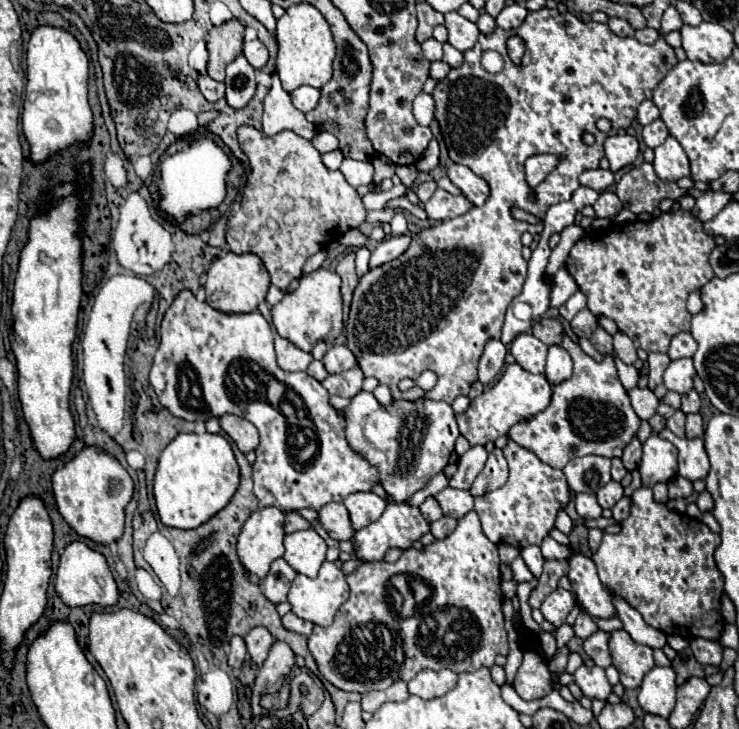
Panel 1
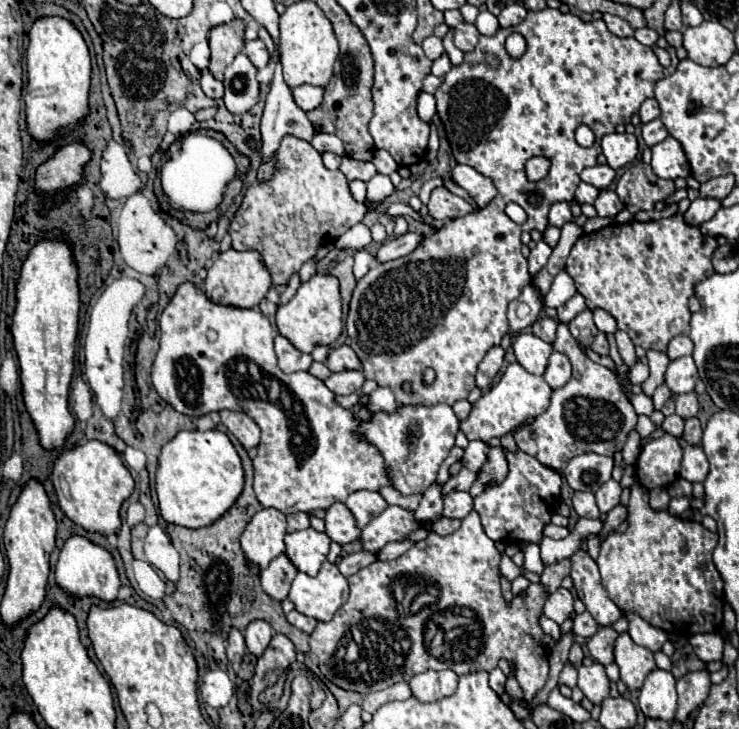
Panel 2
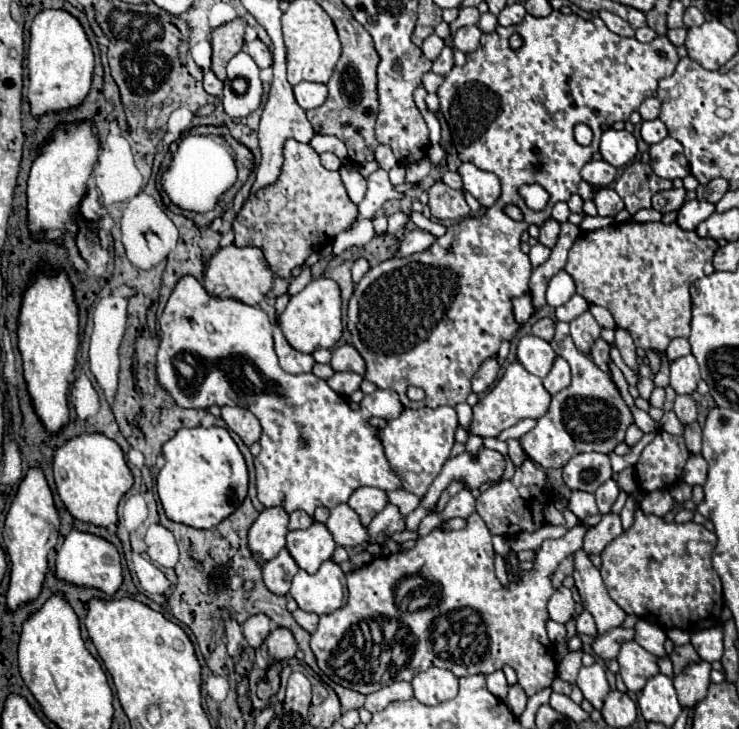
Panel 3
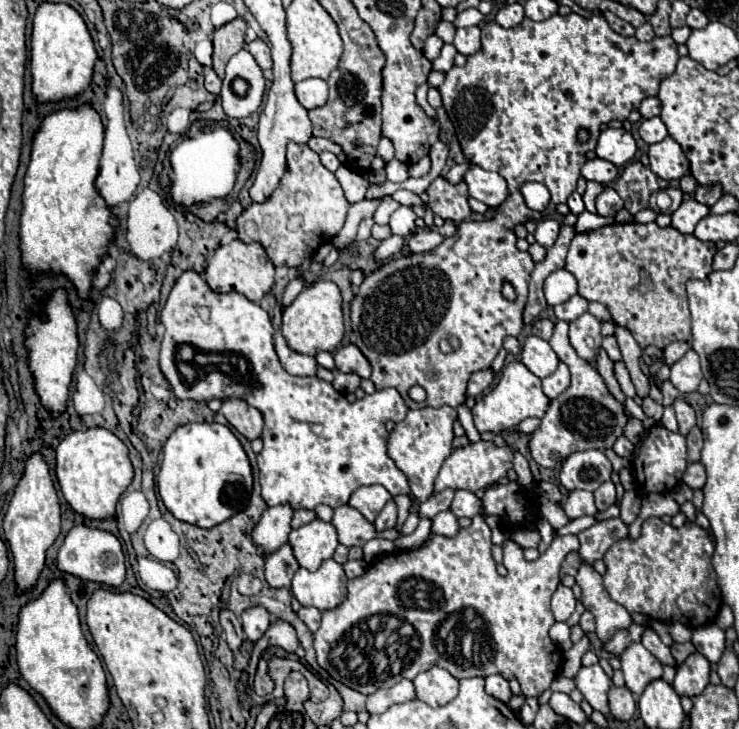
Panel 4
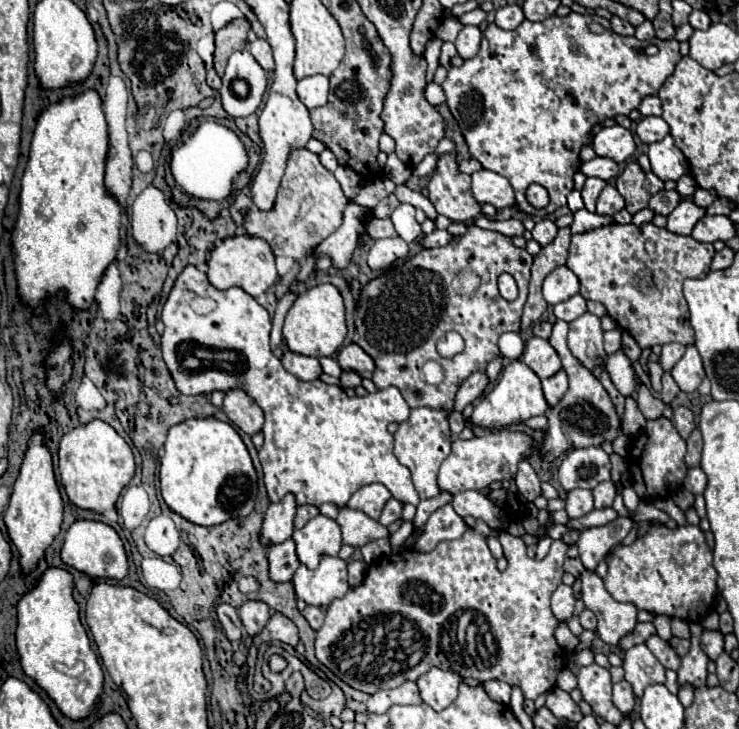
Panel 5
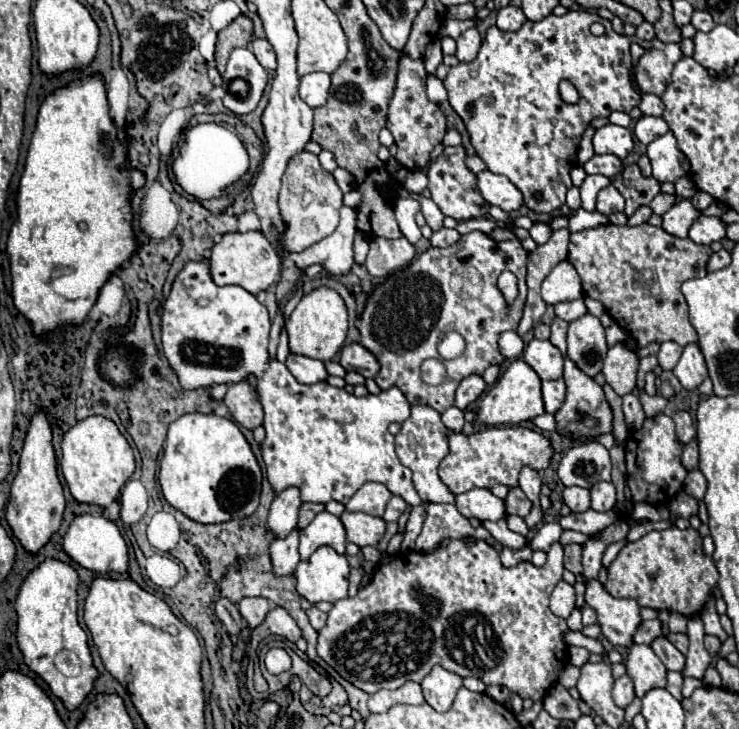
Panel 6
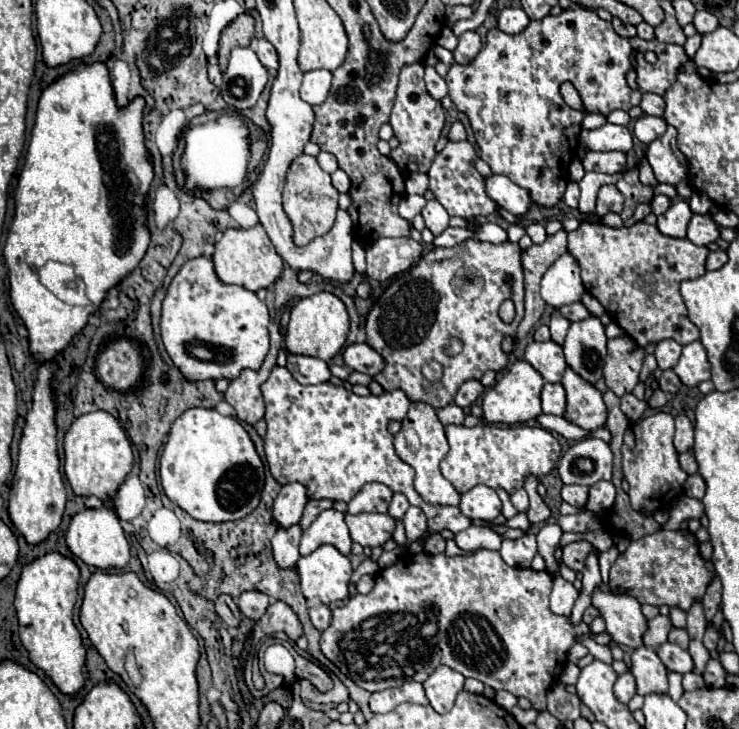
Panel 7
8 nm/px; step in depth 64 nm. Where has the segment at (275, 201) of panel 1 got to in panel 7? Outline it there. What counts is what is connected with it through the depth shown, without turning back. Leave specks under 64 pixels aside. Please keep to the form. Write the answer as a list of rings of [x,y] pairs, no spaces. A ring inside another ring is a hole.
[[[302,154],[288,168],[288,178],[284,184],[284,212],[294,226],[294,242],[298,246],[308,244],[316,236],[324,236],[336,218],[338,212],[338,190],[330,182],[330,174],[320,170],[316,158]]]

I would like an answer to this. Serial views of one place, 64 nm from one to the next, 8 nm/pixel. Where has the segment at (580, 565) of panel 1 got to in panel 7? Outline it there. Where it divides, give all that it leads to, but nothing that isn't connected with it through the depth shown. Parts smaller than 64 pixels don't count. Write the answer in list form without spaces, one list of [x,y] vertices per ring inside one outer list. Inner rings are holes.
[[[596,590],[592,596],[592,604],[600,610],[606,620],[606,630],[610,632],[612,640],[620,646],[640,648],[642,636],[646,632],[648,620],[640,612],[638,600],[628,594],[612,594]]]

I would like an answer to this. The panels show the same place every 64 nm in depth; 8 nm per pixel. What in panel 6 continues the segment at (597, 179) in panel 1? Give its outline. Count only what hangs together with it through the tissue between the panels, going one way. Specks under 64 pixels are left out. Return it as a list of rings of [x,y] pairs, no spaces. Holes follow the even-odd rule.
[[[594,154],[586,164],[584,164],[586,174],[604,174],[608,178],[614,178],[622,170],[622,160],[618,156],[610,154]]]

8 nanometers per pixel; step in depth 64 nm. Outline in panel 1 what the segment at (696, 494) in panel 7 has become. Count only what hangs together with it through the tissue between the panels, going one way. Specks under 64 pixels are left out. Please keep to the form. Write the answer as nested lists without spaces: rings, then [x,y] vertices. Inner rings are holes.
[[[666,428],[658,436],[669,440],[678,448],[678,464],[680,464],[678,474],[680,476],[684,476],[690,482],[706,478],[706,474],[710,470],[710,464],[708,464],[708,456],[706,456],[702,438],[694,438],[694,440],[678,438],[670,430],[666,430]]]

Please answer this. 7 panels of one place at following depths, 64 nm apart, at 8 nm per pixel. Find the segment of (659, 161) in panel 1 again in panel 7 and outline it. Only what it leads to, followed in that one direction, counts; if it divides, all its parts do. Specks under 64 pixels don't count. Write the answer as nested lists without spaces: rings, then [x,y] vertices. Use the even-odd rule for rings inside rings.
[[[668,126],[664,136],[656,138],[648,150],[646,158],[656,174],[656,180],[662,184],[680,184],[688,172],[686,156],[676,148],[676,128]]]

